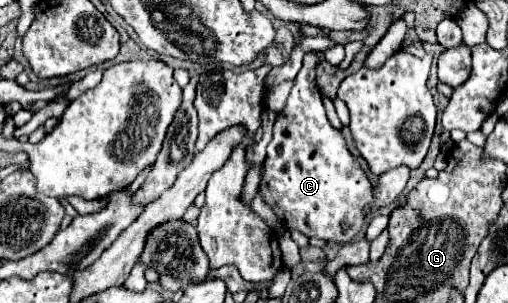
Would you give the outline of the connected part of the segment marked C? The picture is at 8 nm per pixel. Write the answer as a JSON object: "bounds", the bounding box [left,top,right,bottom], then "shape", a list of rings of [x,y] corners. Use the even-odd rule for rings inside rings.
{"bounds":[259,52,373,242],"shape":[[[307,52],[289,100],[275,120],[259,192],[287,228],[295,228],[307,238],[317,236],[333,242],[349,242],[365,226],[363,210],[373,202],[373,186],[359,162],[349,154],[343,134],[337,132],[325,116],[315,84],[317,64],[317,54]]]}

